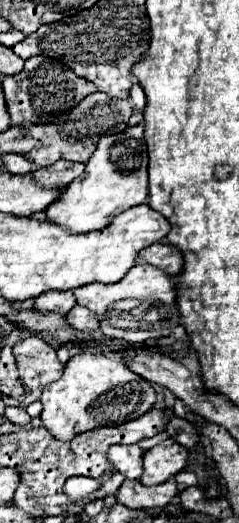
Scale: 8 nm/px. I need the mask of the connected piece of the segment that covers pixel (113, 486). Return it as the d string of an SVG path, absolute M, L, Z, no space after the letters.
M113 472L111 478L101 484L101 492L97 494L97 498L105 498L107 494L115 494L115 492L119 490L119 486L121 486L123 480L125 480L125 478L123 478L119 472Z

